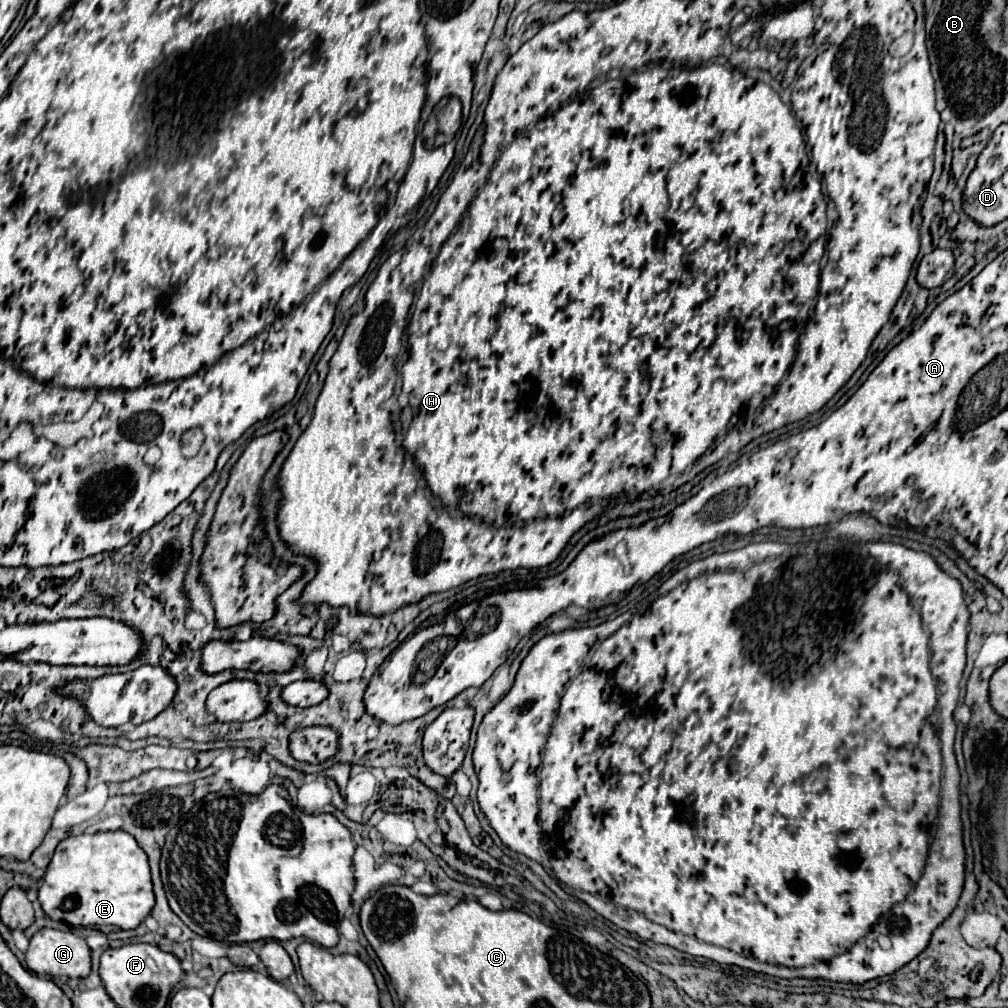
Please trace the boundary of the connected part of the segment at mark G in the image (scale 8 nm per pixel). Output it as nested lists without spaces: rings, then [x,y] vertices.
[[[41,928],[29,942],[27,966],[39,976],[69,976],[69,978],[87,978],[91,972],[91,950],[87,942],[71,930]]]

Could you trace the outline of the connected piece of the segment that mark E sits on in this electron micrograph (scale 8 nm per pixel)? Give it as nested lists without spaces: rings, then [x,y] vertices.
[[[125,830],[69,836],[59,842],[39,888],[45,914],[69,926],[101,932],[135,930],[153,910],[155,894],[145,850]]]

